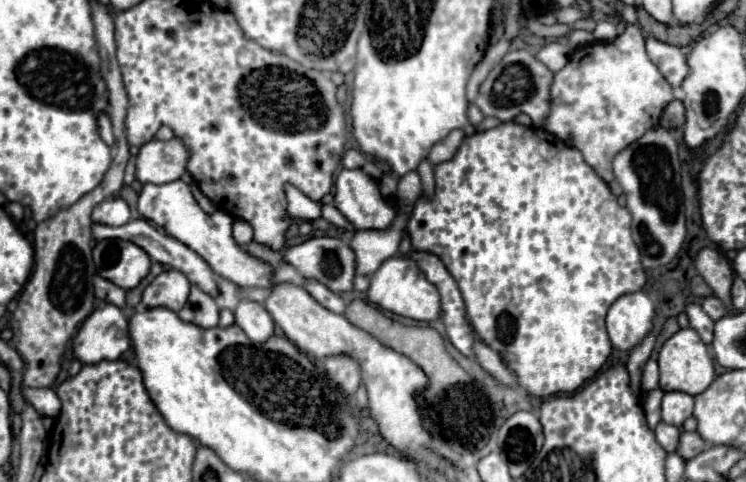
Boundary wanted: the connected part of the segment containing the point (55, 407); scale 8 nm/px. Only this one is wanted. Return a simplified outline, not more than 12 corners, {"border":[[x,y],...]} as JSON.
{"border":[[24,388],[42,416],[60,416],[60,398],[52,388]]}

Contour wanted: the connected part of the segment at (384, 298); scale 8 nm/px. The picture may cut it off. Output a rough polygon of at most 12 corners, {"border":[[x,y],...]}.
{"border":[[388,258],[368,300],[394,314],[432,322],[440,292],[418,264]]}

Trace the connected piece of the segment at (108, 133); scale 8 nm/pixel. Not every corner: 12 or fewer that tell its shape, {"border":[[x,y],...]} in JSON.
{"border":[[104,112],[98,118],[100,136],[108,146],[114,144],[112,124]]}

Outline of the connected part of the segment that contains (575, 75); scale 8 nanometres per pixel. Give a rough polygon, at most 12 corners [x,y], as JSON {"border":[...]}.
{"border":[[640,24],[574,50],[546,130],[610,182],[674,100]]}

